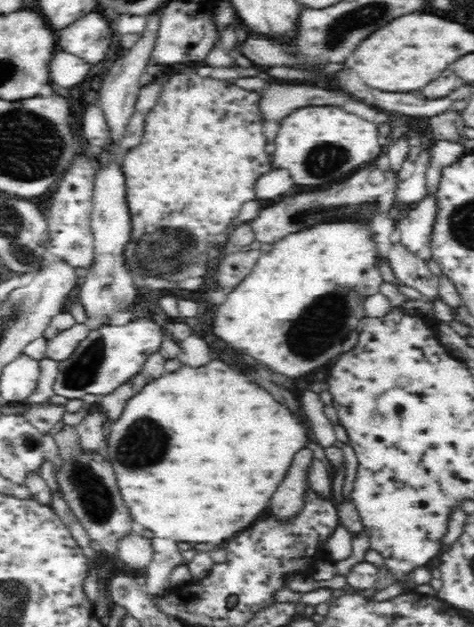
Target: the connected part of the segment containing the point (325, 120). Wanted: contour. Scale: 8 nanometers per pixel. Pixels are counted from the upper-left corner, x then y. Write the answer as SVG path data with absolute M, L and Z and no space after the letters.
M307 106L291 112L279 128L275 140L273 168L289 170L299 186L325 186L348 179L355 170L375 161L384 150L379 146L379 132L373 122L335 106Z

